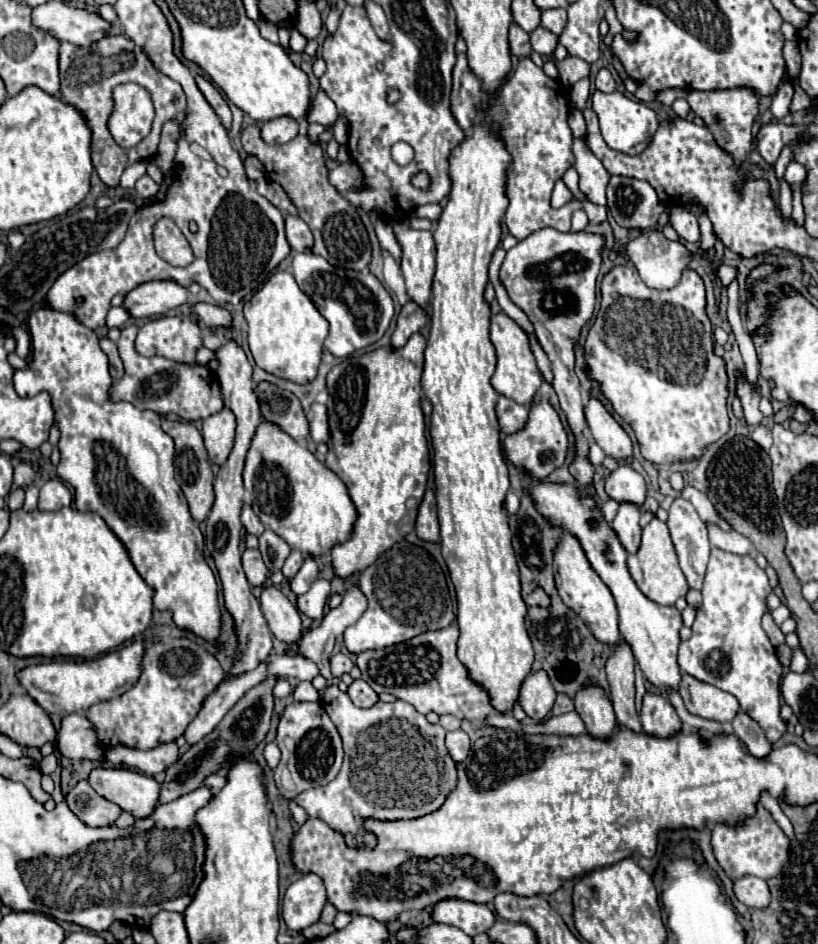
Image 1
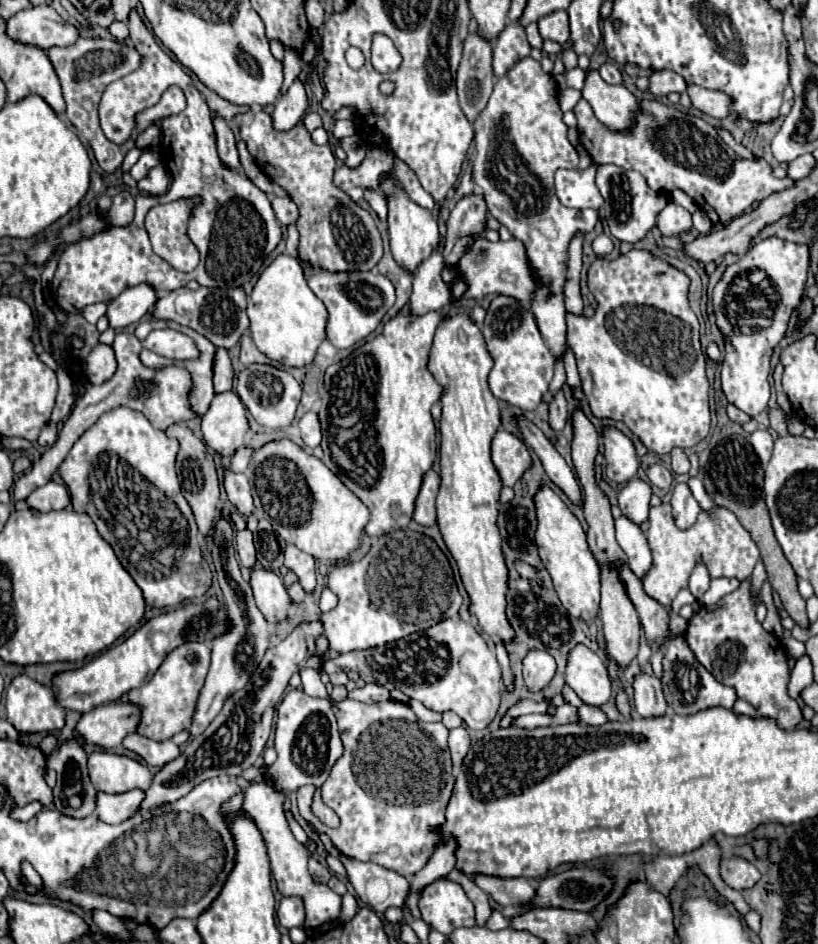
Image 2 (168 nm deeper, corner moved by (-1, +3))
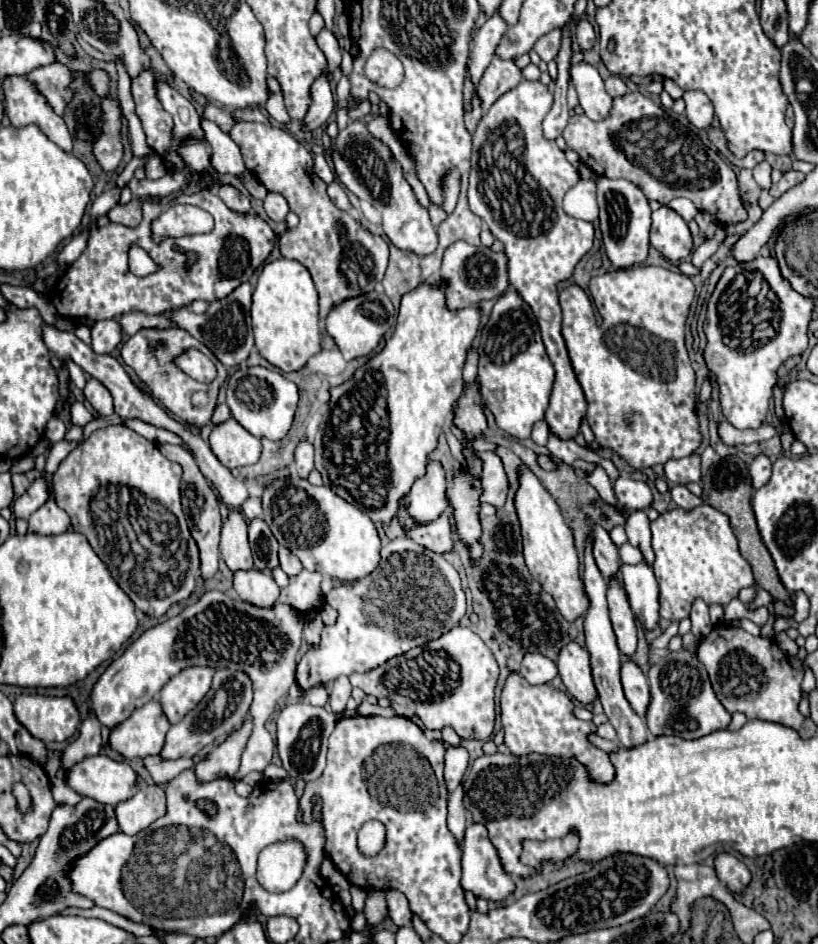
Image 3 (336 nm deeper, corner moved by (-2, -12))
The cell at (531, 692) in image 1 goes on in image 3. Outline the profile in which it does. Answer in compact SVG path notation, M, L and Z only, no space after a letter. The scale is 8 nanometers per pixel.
M526 653L524 659L522 659L522 667L520 667L520 673L524 675L524 679L530 683L530 685L544 685L544 683L550 683L558 671L556 671L556 663L542 655L542 653Z

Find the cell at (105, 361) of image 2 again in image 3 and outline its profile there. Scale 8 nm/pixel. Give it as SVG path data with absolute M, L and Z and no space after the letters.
M90 379L84 387L84 397L86 401L100 413L100 415L112 415L114 407L112 407L112 395L108 395L108 389L98 381L98 379Z

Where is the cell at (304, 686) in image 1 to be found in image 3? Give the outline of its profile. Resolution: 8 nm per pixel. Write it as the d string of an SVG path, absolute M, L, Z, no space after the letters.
M314 687L314 689L306 691L306 697L308 697L308 701L310 701L312 705L324 707L326 701L328 701L328 691L326 691L324 687Z

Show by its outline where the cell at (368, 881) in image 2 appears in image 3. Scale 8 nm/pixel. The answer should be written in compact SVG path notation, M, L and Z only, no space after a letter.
M372 891L372 895L368 895L368 899L366 899L366 919L368 919L368 923L378 925L384 917L386 917L384 893Z

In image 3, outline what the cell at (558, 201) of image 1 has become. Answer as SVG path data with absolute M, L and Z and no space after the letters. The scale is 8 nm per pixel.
M580 179L576 187L572 187L564 197L564 211L576 219L596 221L598 205L596 205L596 183Z

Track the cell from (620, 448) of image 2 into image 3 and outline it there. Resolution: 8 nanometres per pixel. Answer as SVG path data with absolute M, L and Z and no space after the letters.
M622 475L614 481L616 499L620 505L632 511L646 511L652 507L652 491L646 483L634 481L628 475Z

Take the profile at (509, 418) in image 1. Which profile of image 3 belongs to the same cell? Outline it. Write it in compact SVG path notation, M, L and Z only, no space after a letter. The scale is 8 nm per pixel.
M592 525L590 531L592 531L592 537L594 537L594 559L598 563L600 573L604 575L606 581L616 579L618 571L622 567L618 547L612 543L608 531L602 529L600 525Z

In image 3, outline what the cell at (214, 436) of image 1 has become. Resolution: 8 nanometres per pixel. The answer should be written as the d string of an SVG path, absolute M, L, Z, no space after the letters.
M228 419L212 429L210 447L224 467L236 471L244 465L252 465L260 459L262 443L248 433L236 419Z

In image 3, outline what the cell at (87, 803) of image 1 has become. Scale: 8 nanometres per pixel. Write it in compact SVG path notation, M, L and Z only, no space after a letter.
M158 785L138 789L134 797L116 807L116 815L120 831L126 835L136 835L166 815L166 793Z

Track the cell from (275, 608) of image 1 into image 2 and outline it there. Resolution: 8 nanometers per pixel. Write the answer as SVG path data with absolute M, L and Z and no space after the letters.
M253 570L251 572L251 588L257 602L257 608L263 612L269 624L281 624L287 620L287 610L291 608L291 598L287 588L275 572L267 570Z

